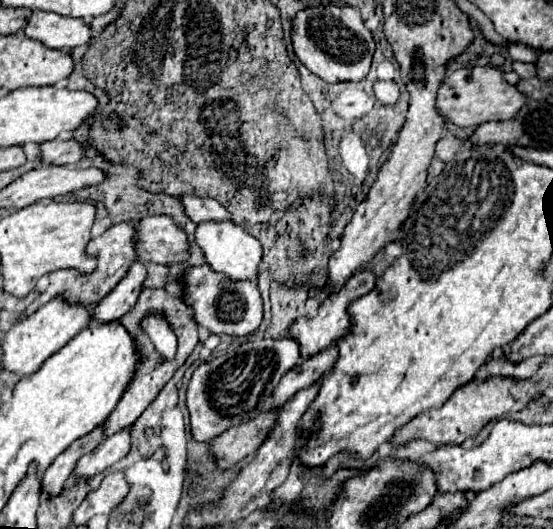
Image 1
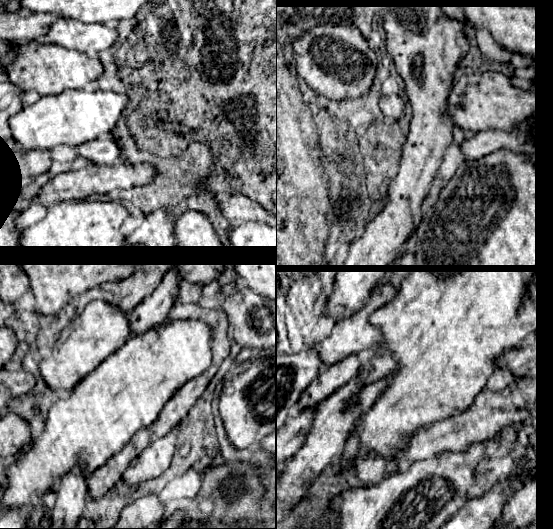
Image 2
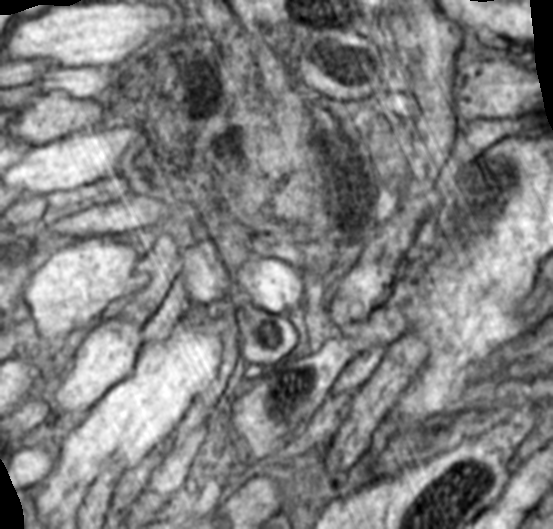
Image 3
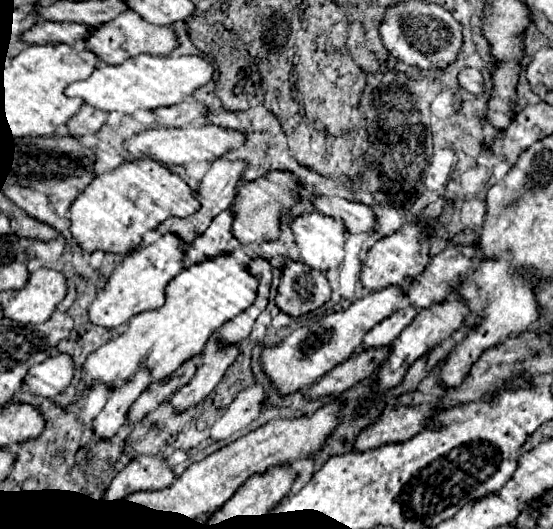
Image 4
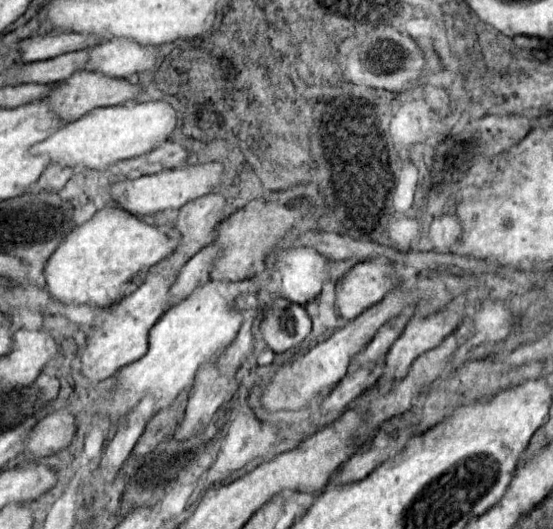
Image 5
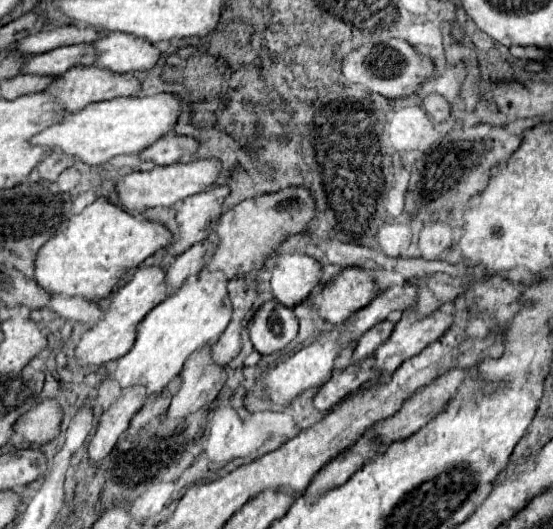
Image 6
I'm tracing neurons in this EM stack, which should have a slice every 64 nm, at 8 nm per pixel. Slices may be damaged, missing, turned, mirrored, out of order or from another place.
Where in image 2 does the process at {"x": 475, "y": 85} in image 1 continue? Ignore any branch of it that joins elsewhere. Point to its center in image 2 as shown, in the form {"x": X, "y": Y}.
{"x": 481, "y": 101}

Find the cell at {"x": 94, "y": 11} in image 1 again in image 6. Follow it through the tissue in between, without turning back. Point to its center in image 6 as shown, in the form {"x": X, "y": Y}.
{"x": 157, "y": 10}

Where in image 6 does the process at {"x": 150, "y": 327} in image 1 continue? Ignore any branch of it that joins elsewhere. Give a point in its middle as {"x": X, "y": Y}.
{"x": 195, "y": 315}

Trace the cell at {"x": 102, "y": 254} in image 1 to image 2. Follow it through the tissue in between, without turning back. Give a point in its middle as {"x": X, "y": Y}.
{"x": 157, "y": 236}

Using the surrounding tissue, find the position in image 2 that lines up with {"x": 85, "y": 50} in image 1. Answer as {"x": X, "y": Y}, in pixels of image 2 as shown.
{"x": 101, "y": 53}

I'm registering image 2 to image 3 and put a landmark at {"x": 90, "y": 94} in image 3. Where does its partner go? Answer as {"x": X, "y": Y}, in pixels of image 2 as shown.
{"x": 106, "y": 49}

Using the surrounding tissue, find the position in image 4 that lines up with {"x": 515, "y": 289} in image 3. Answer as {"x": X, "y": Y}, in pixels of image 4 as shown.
{"x": 551, "y": 278}

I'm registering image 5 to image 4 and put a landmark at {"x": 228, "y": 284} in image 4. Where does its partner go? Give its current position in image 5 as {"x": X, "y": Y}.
{"x": 209, "y": 326}

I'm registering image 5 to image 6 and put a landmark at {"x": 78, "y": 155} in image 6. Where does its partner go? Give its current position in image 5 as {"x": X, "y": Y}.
{"x": 86, "y": 161}

